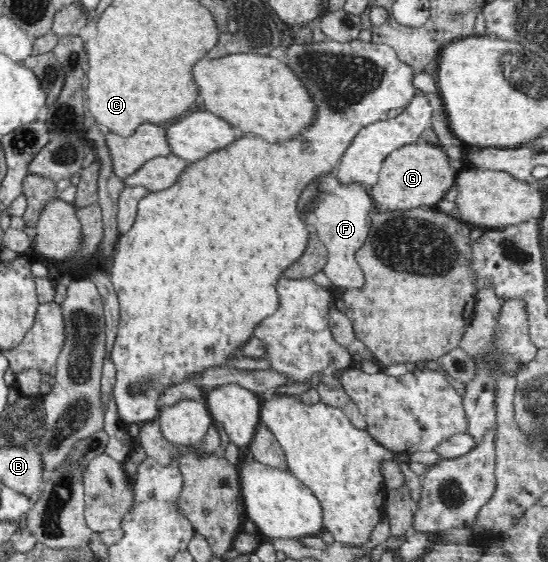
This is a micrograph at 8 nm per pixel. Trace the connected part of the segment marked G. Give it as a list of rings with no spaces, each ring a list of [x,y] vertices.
[[[419,137],[386,155],[378,170],[378,180],[367,192],[375,205],[387,210],[432,208],[444,196],[445,190],[449,189],[457,172],[440,147]]]

